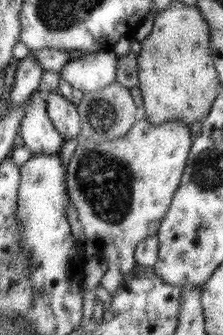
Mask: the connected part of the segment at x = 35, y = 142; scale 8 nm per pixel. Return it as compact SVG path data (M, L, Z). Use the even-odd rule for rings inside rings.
M35 92L23 103L20 135L33 154L60 154L65 143L47 112L43 93Z

